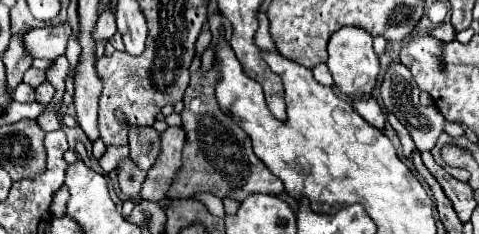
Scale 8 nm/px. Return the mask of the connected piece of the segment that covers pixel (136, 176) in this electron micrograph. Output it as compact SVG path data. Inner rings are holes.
M130 159L122 161L120 167L118 167L118 183L120 183L122 193L124 193L128 199L136 199L136 197L138 197L138 193L140 193L138 187L140 187L140 183L144 181L144 177L146 177L146 173L140 171Z

